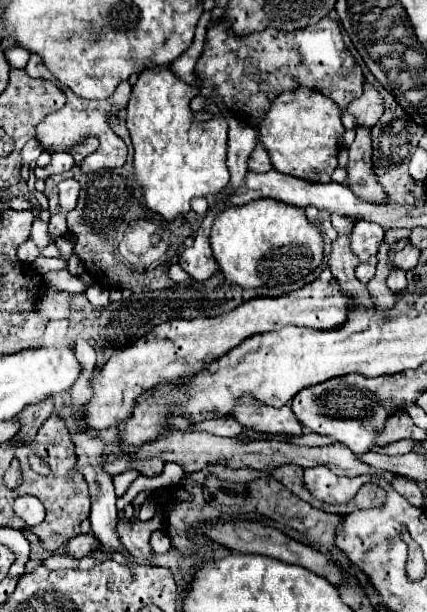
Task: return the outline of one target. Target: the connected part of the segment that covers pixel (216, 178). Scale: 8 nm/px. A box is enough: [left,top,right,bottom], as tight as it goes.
[128,67,230,221]

